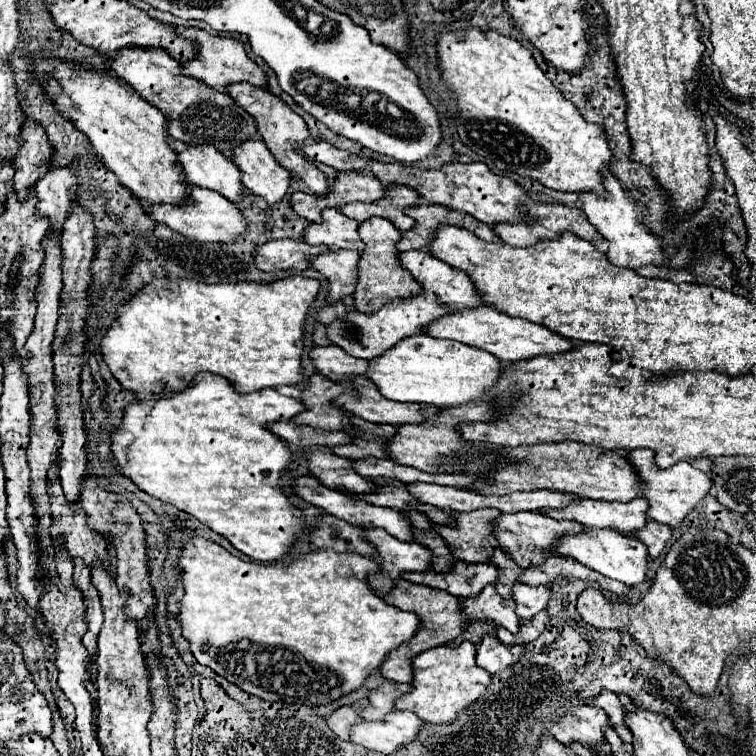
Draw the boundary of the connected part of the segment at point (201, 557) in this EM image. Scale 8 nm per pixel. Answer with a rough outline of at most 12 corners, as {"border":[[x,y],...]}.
{"border":[[182,541],[200,665],[324,705],[414,635],[362,555]]}

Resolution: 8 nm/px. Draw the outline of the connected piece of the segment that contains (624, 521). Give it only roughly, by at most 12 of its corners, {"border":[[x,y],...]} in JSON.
{"border":[[646,499],[572,501],[540,509],[554,519],[632,533],[648,523]]}

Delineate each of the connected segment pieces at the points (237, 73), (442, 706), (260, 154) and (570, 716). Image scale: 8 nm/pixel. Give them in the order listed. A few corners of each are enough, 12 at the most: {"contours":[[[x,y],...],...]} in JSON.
{"contours":[[[194,27],[176,31],[198,47],[182,75],[210,87],[248,81],[266,87],[264,71],[234,37]],[[476,645],[412,659],[412,691],[394,707],[450,723],[490,685]],[[248,139],[232,149],[242,185],[278,203],[290,173],[264,141]],[[594,705],[566,711],[546,729],[564,745],[594,747],[608,719]]]}

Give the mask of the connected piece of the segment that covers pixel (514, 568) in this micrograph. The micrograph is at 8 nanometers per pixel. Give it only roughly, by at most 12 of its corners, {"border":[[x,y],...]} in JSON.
{"border":[[500,549],[490,563],[500,569],[494,583],[498,595],[510,599],[510,587],[522,575],[522,569]]}

